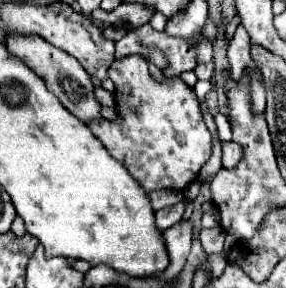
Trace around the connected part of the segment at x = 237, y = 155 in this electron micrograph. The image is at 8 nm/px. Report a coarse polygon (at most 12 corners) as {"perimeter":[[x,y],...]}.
{"perimeter":[[223,143],[223,167],[231,169],[243,157],[241,145]]}

